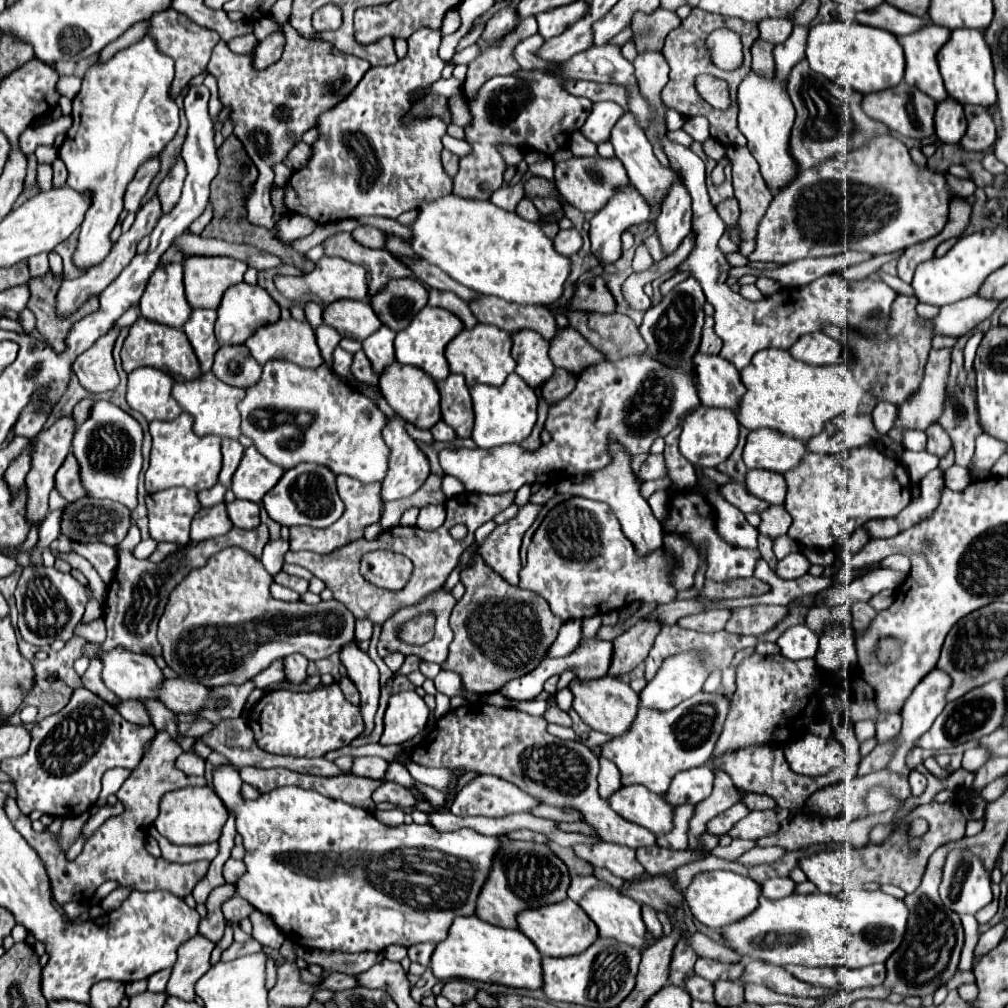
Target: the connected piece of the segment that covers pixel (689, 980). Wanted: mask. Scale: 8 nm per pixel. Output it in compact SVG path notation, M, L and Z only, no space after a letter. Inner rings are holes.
M693 971L687 973L687 977L685 977L685 989L697 1001L705 1001L705 1003L713 1003L715 1001L713 999L713 985L707 979L703 979L697 973L693 973Z

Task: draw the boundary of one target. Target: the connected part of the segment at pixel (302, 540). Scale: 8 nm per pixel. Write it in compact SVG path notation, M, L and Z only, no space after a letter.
M339 475L337 477L337 489L339 495L345 503L345 513L339 521L335 521L331 527L327 529L311 529L311 527L291 527L289 529L289 543L291 543L291 551L313 551L319 555L329 555L335 549L341 549L345 545L349 545L349 541L357 541L363 539L363 531L365 527L377 523L381 519L381 509L383 509L383 501L381 501L381 483L373 483L373 485L365 485L353 477L347 475Z

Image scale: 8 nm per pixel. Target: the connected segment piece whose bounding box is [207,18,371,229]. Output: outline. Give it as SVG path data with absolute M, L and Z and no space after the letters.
M270 18L254 22L253 33L259 41L276 31L285 35L285 51L281 61L263 71L253 69L253 55L235 55L225 41L219 41L209 61L209 73L217 77L219 101L229 105L231 119L235 121L235 135L245 145L245 151L259 169L259 179L253 187L253 195L247 201L247 219L253 225L273 229L275 215L269 199L269 185L273 183L271 165L283 161L287 151L301 141L301 135L315 127L317 115L343 101L365 71L371 67L365 59L337 51L331 43L309 41L301 37L289 23L280 25Z

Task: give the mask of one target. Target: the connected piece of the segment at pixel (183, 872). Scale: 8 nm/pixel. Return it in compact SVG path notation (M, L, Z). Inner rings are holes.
M165 731L157 733L157 737L151 743L143 761L137 765L137 769L133 769L131 777L117 791L117 799L125 805L125 811L119 817L107 819L99 827L99 831L95 831L87 839L81 855L75 857L73 861L65 859L65 851L61 849L59 837L55 833L33 831L31 821L21 813L17 803L13 799L7 799L5 812L15 829L25 837L25 841L45 861L45 869L47 869L47 873L51 877L51 885L53 885L53 897L59 905L65 905L69 901L79 901L79 903L83 903L85 899L91 901L97 887L103 885L105 881L119 881L121 885L133 887L137 891L163 889L177 897L191 895L193 887L205 877L209 861L195 861L195 863L187 863L187 865L167 863L163 857L155 859L153 855L149 855L145 849L145 841L143 841L143 837L147 836L151 823L154 823L155 817L159 813L159 801L165 793L173 791L173 789L189 787L189 785L191 787L205 785L205 777L187 777L183 771L179 771L175 767L175 759L181 753L183 753L183 749L171 739L169 733L165 733Z

